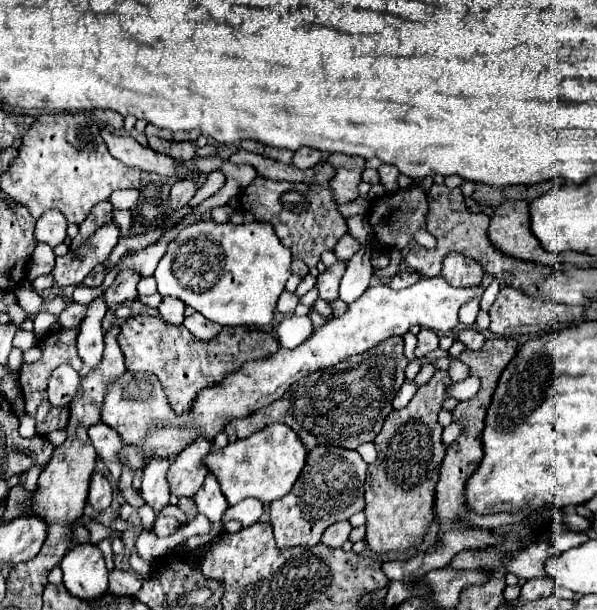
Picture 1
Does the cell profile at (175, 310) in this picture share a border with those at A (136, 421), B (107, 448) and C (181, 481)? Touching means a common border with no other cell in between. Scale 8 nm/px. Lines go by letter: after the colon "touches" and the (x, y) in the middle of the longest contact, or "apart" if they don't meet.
A: apart
B: apart
C: apart

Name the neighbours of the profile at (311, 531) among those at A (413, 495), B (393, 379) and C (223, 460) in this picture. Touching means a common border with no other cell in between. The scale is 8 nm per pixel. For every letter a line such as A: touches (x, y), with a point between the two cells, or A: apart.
A: touches (364, 486)
B: touches (333, 446)
C: touches (295, 481)

